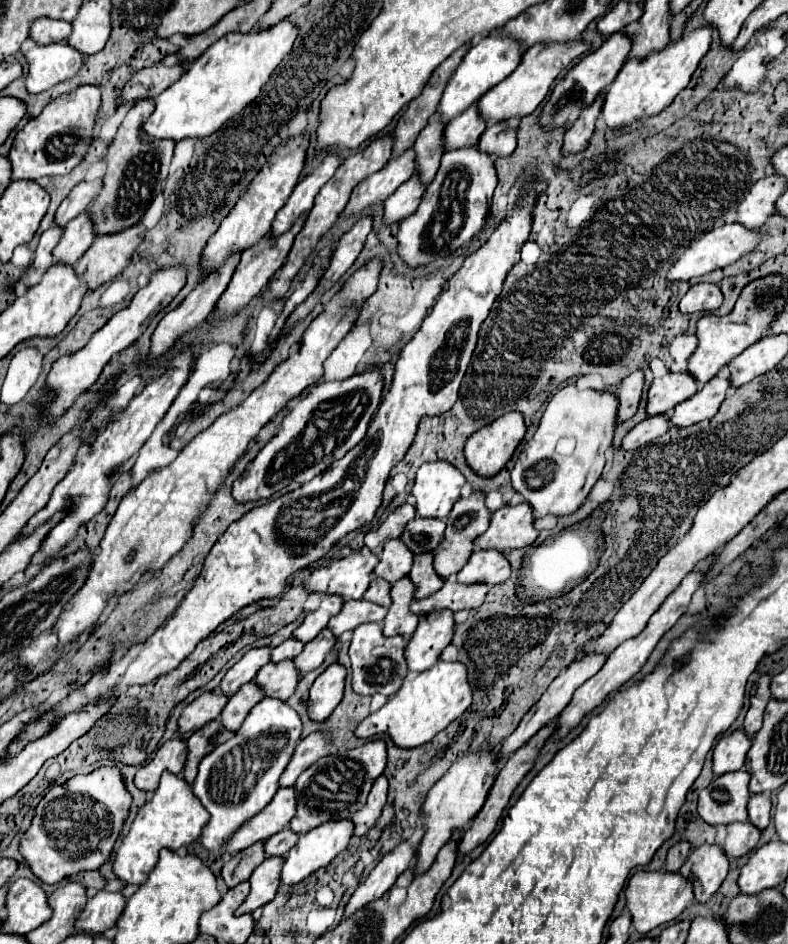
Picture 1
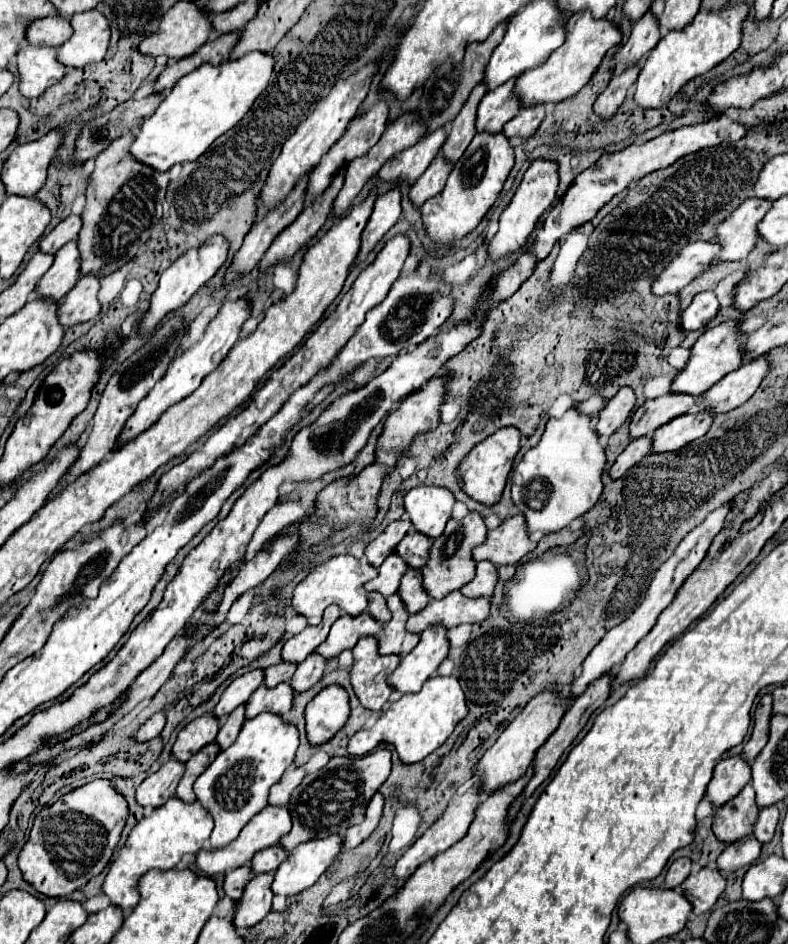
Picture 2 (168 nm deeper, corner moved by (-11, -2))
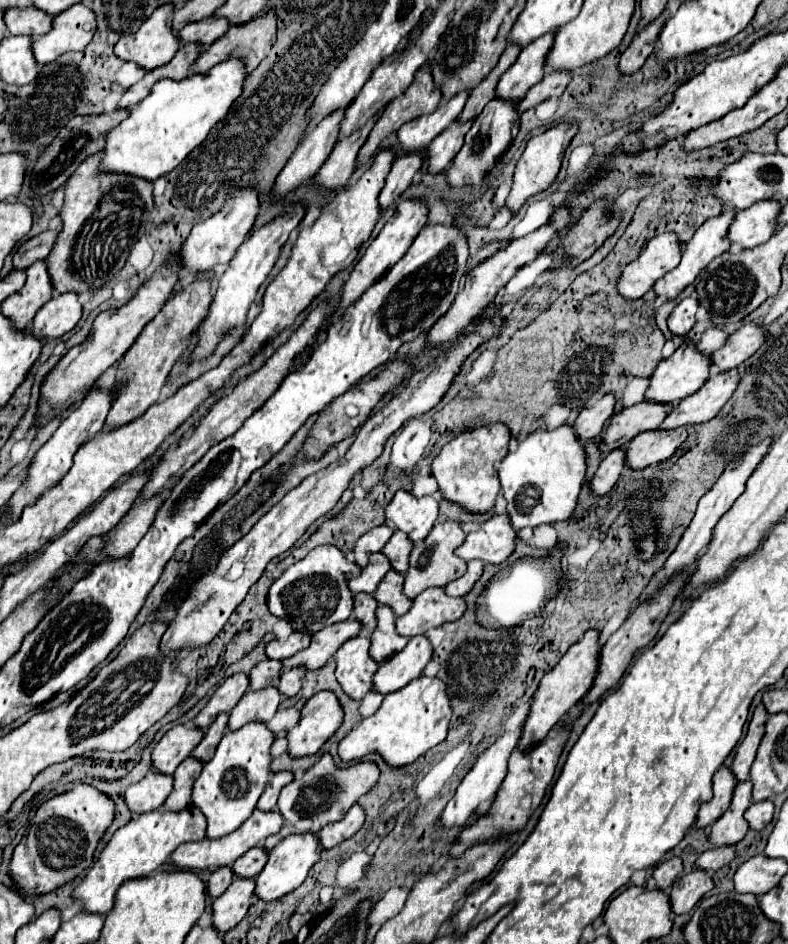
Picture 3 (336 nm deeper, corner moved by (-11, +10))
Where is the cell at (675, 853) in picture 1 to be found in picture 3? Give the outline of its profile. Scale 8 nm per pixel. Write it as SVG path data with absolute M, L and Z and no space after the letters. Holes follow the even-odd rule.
M673 856L673 858L661 862L661 864L655 868L653 878L655 878L655 882L657 882L657 888L669 890L671 884L675 882L675 878L681 876L681 874L683 874L683 860L681 860L679 856Z

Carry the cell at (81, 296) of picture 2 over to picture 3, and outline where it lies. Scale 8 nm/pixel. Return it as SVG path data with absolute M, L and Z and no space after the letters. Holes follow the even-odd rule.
M63 292L59 296L53 296L45 306L41 306L37 316L33 318L33 324L29 326L29 332L41 336L41 340L59 338L75 328L81 316L83 306L79 302L79 296L75 292Z

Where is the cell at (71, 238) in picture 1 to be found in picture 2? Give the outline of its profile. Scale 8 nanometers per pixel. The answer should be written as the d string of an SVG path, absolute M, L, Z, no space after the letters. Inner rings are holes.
M73 240L55 254L55 262L37 282L35 294L39 298L51 298L61 302L65 294L77 284L77 280L79 280L79 250L77 242Z

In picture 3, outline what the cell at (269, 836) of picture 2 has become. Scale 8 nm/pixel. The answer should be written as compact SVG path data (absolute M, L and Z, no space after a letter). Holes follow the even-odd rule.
M259 810L253 812L253 816L249 816L249 820L245 820L245 824L241 824L241 828L237 828L237 832L231 832L229 836L223 836L221 840L199 840L199 842L187 842L187 844L181 844L173 854L171 854L171 860L175 862L175 866L179 868L191 868L191 870L203 870L203 868L217 868L217 866L231 866L239 856L243 856L249 848L265 842L267 836L271 834L277 834L283 826L283 816L281 812L277 810L271 810L271 812L265 812L265 810Z

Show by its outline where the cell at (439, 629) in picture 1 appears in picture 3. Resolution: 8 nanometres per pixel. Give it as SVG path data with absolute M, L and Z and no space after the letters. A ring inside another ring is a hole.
M425 634L413 636L401 652L387 658L383 666L377 670L373 680L375 690L381 694L389 694L393 690L403 688L405 684L421 676L431 656L433 656L433 646L429 638Z

